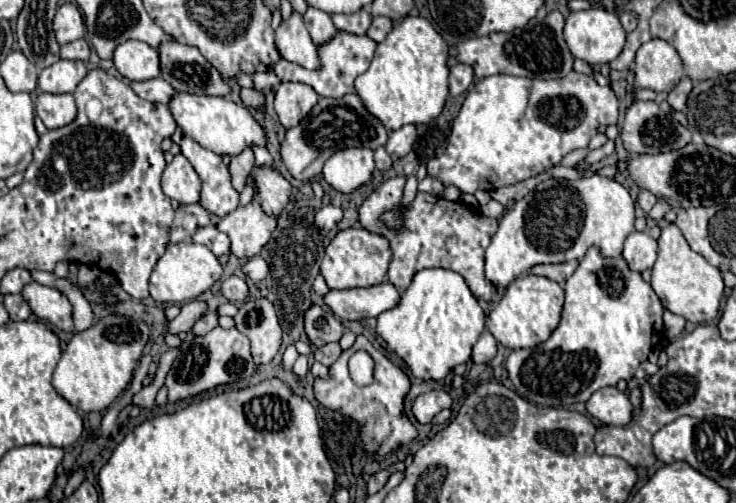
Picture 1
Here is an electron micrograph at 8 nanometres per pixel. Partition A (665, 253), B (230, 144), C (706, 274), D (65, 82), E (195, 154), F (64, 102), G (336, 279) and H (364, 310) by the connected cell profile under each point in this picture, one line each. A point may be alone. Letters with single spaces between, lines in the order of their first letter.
A C
B
D
E
F
G
H

